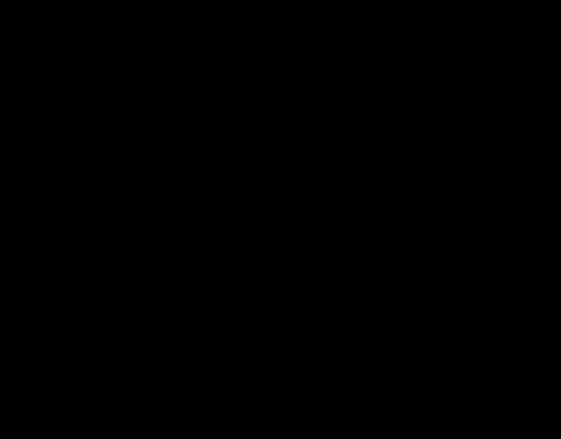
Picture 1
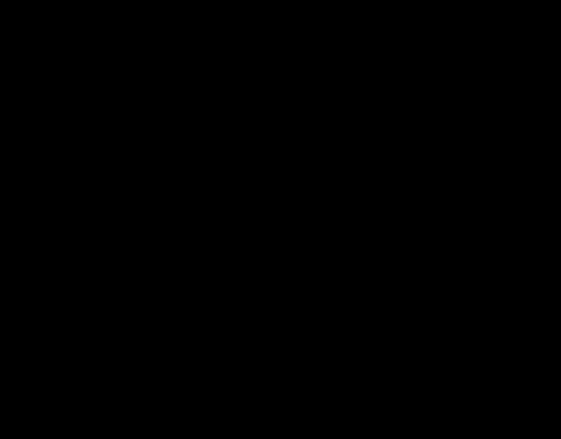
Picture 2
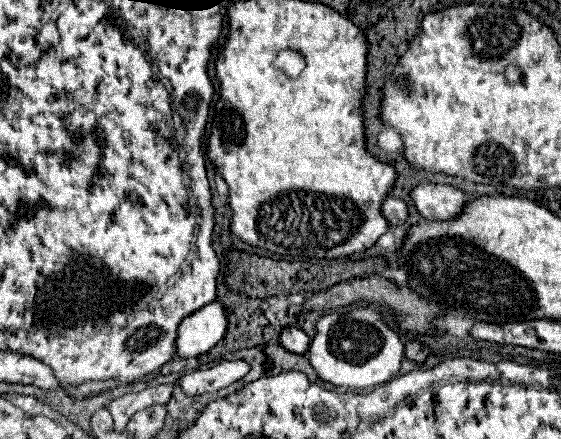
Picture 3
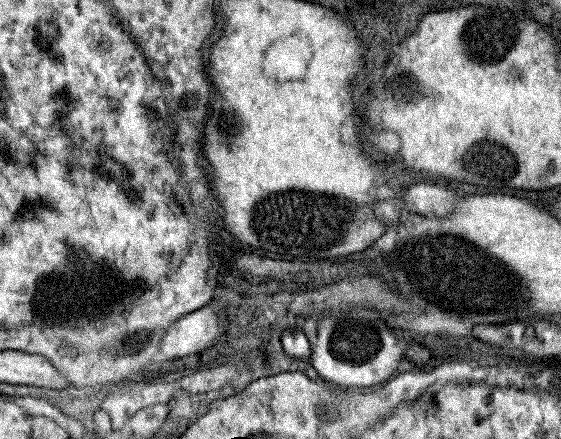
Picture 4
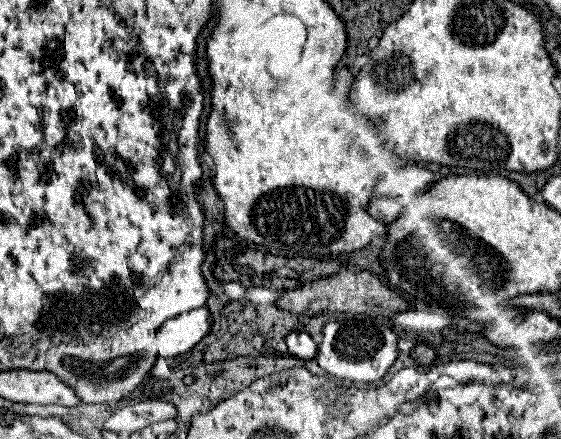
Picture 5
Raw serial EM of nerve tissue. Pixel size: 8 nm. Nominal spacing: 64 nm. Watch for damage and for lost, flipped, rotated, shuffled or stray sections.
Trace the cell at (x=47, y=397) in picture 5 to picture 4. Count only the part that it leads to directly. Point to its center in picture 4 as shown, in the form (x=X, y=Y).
(x=13, y=367)

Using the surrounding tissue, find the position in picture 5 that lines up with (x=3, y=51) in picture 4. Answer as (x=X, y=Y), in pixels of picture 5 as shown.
(x=11, y=69)

